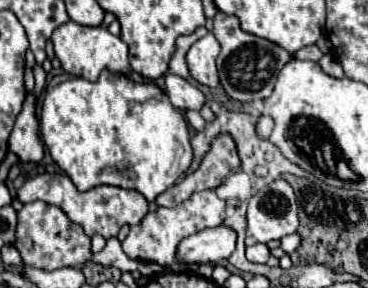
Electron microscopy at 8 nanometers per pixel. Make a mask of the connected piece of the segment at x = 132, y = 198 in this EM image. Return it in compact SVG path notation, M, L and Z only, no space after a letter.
M38 174L26 180L18 190L18 200L24 204L42 200L46 204L60 206L72 222L78 222L82 226L86 236L100 234L106 240L114 238L124 224L136 226L138 222L142 222L142 218L150 210L148 208L150 204L146 202L146 198L142 198L142 194L138 194L136 190L122 190L118 186L96 186L86 192L80 192L66 174Z

